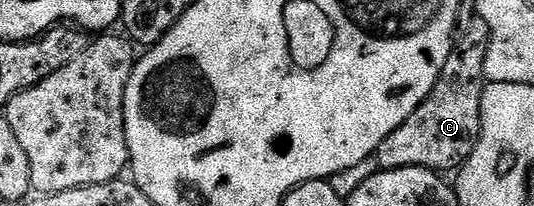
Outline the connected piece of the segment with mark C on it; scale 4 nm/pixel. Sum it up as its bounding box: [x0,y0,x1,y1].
[377,18,491,174]

